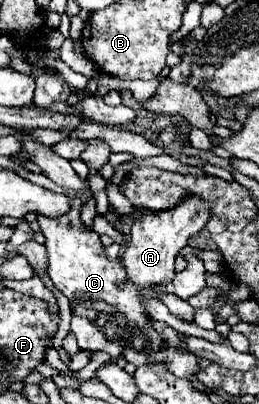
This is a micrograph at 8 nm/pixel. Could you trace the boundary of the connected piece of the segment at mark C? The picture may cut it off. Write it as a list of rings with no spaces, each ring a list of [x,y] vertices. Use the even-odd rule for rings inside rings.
[[[71,199],[71,213],[65,213],[61,217],[37,217],[37,223],[45,235],[45,247],[49,253],[49,277],[53,281],[53,285],[69,299],[71,303],[71,311],[73,311],[73,319],[71,319],[71,333],[77,339],[79,349],[91,349],[91,351],[105,351],[111,357],[117,357],[119,353],[125,353],[125,359],[133,365],[145,365],[145,363],[155,363],[155,361],[165,361],[171,369],[171,373],[175,373],[177,377],[189,377],[191,373],[197,371],[197,357],[191,353],[183,353],[177,351],[173,347],[167,347],[159,333],[151,329],[149,325],[149,317],[145,313],[145,309],[141,307],[141,295],[143,291],[137,289],[135,285],[125,281],[125,273],[123,267],[119,263],[119,259],[115,263],[111,263],[105,255],[105,247],[99,241],[99,235],[91,229],[87,229],[81,223],[81,203],[79,199]],[[119,283],[125,283],[125,289],[119,289]]]

